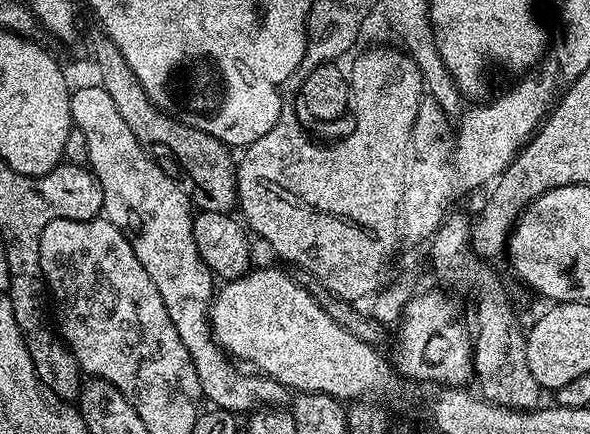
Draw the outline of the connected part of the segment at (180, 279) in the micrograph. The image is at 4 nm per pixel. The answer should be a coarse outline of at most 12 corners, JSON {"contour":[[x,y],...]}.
{"contour":[[101,85],[72,90],[102,214],[157,285],[203,399],[250,413],[288,388],[211,330],[193,204]]}

